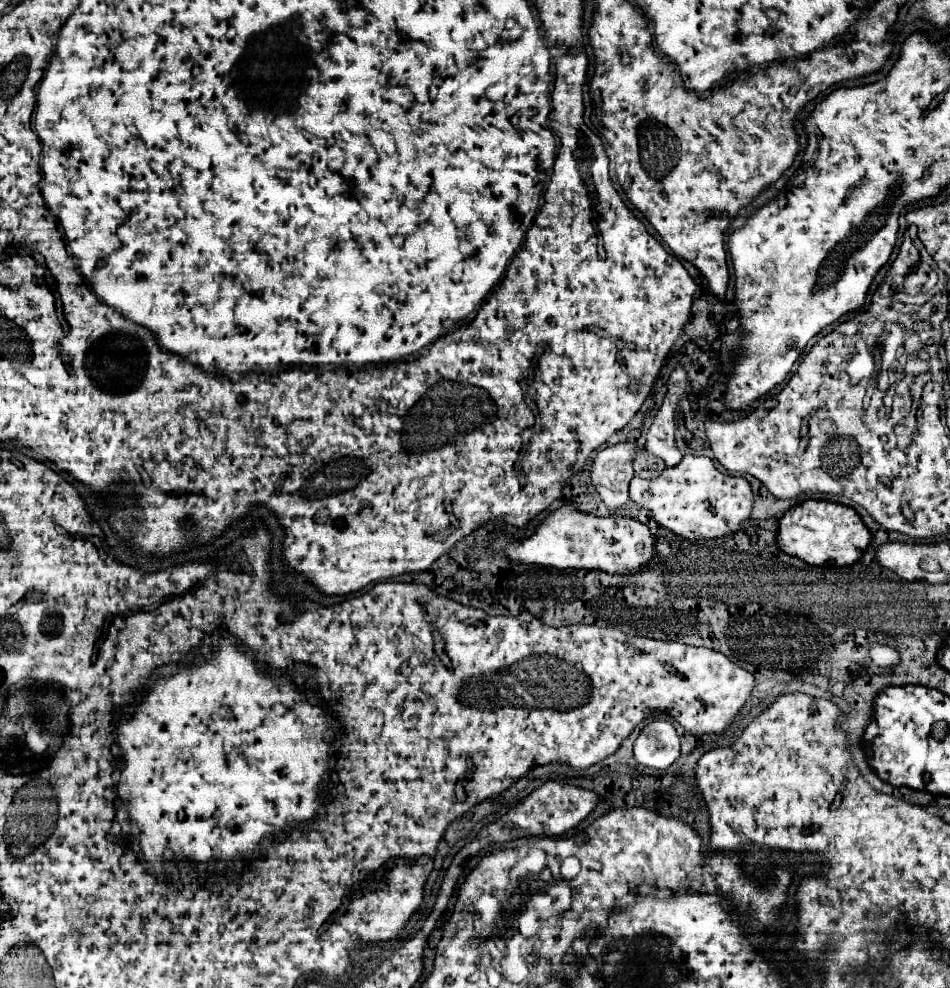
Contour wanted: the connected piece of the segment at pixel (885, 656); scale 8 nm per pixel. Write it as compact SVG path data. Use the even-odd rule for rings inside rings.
M873 644L871 646L871 658L879 664L879 666L893 666L897 662L897 652L891 646L881 646L881 644Z

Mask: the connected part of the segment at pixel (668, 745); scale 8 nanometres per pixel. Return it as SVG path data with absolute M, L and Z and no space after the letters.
M657 720L643 728L635 742L635 760L647 768L665 770L679 756L679 736L669 722Z

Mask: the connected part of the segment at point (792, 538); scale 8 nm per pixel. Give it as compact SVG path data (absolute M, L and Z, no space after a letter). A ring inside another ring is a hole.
M807 500L787 510L781 518L781 528L779 528L779 548L813 566L823 566L829 562L835 566L855 564L861 560L861 554L871 544L871 540L873 534L863 524L861 516L853 508L833 502Z

